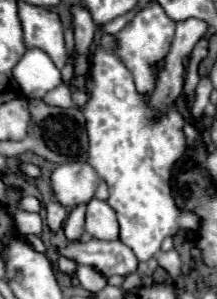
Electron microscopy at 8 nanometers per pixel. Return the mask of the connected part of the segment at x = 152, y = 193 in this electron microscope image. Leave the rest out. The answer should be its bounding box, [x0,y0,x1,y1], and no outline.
[83,35,199,261]

